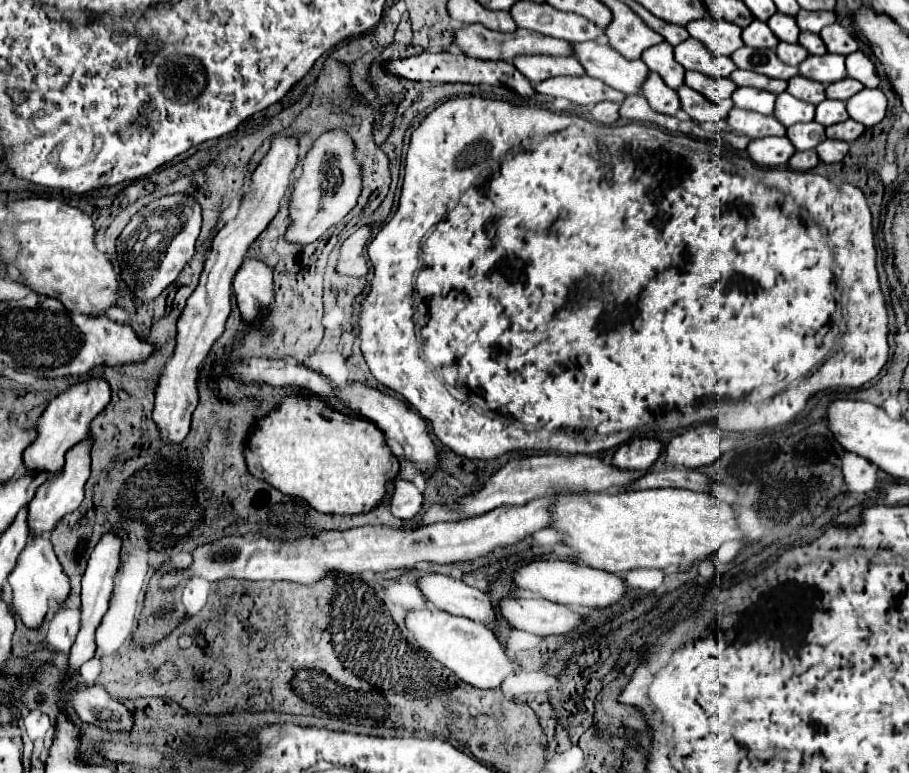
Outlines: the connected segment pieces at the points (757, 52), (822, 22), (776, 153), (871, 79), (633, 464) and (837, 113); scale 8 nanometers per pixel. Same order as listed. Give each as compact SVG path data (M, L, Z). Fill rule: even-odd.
M742 47L742 49L734 51L730 57L732 57L732 61L736 63L738 69L756 71L756 73L762 73L766 77L788 81L790 77L798 75L798 67L790 67L790 65L782 63L778 59L778 55L774 53L774 49Z
M800 11L796 15L800 31L810 31L810 33L820 33L826 25L836 23L836 15L830 11L820 11L820 13L810 13L810 11Z
M760 137L748 145L748 155L764 167L782 167L788 163L788 157L794 155L794 145L788 137Z
M862 51L850 53L850 57L846 57L846 71L850 77L858 79L864 87L878 87L878 83L880 83L874 63Z
M634 439L630 443L620 445L620 449L612 457L612 465L622 471L640 471L644 473L654 465L654 461L662 453L662 443L654 439Z
M826 99L822 101L818 107L816 107L816 117L814 121L818 121L820 125L828 127L828 125L834 125L834 123L842 123L848 119L848 113L846 113L846 105L842 101L832 101L832 99Z

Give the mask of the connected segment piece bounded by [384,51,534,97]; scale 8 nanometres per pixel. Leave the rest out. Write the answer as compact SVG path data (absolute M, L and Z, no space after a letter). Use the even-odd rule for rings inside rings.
M420 53L414 57L406 57L406 59L392 59L384 63L384 71L388 75L400 77L400 79L408 79L408 81L428 81L432 85L440 85L440 83L486 83L486 85L498 85L498 87L508 87L524 97L530 97L534 93L530 81L526 81L526 77L522 77L522 73L518 73L514 69L512 63L508 61L482 61L482 59L474 59L468 55L454 55L454 53Z

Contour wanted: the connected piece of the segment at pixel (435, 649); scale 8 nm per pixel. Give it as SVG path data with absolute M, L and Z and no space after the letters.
M420 609L406 615L406 627L434 659L454 671L462 681L478 689L498 689L508 675L512 675L514 661L506 655L504 643L486 625L466 617L454 617L440 609Z

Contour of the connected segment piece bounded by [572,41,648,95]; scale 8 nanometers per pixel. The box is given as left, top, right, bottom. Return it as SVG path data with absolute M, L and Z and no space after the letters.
M596 41L572 45L572 55L580 61L590 77L602 79L606 85L620 89L626 95L638 93L642 81L648 75L648 67L640 59L624 59L610 45L600 45Z

